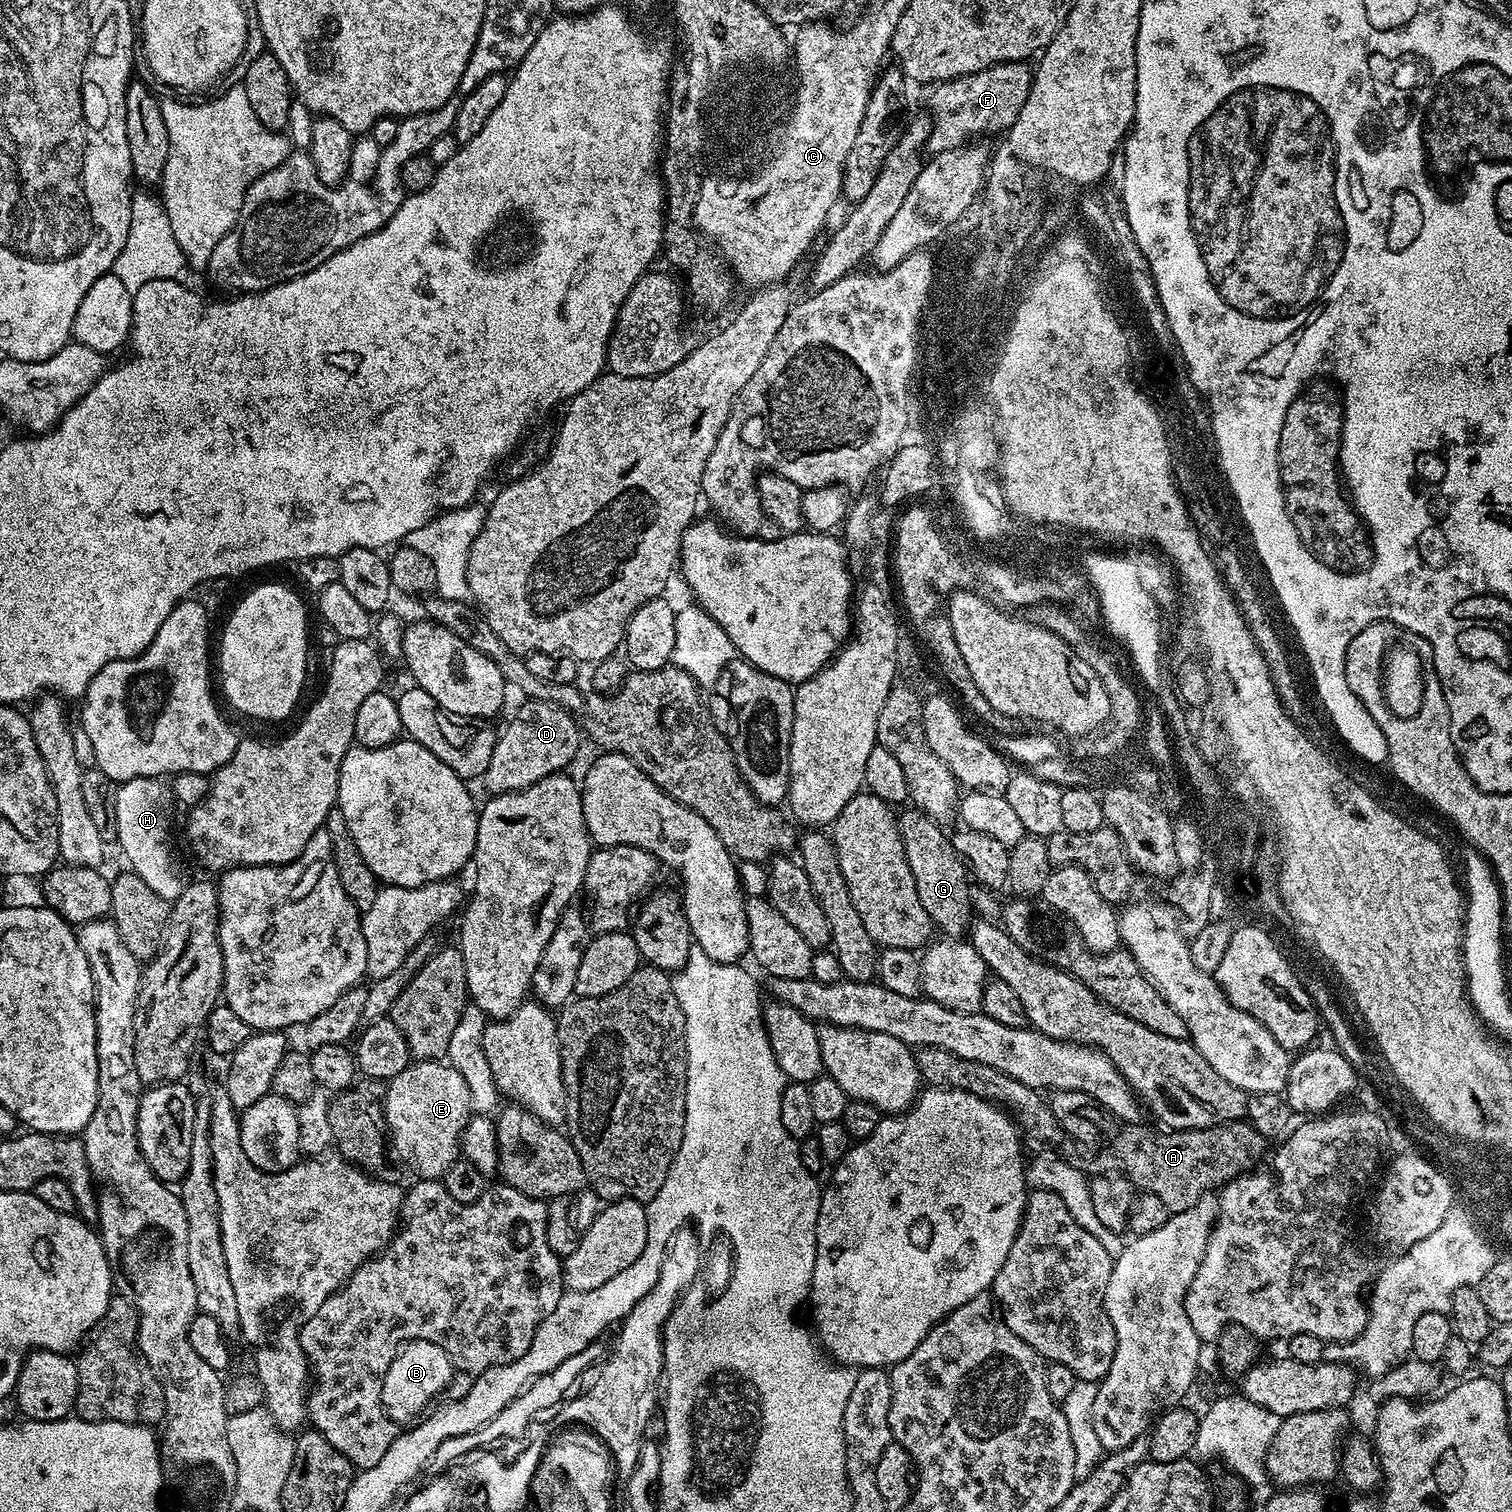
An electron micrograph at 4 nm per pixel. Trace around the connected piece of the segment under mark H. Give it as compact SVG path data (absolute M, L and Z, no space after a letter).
M159 777L130 779L117 787L116 844L128 860L129 869L136 872L150 890L169 902L180 896L186 883L178 872L171 844L174 805L171 787Z

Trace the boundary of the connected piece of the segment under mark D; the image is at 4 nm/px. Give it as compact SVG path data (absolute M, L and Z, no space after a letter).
M525 699L523 703L524 705L517 710L516 717L505 726L504 732L502 728L502 731L497 735L494 754L490 754L490 766L486 766L484 771L482 783L484 783L484 788L488 794L492 796L526 790L542 778L563 773L567 769L564 767L575 758L576 751L580 748L582 729L571 714L563 712L555 704L529 699Z

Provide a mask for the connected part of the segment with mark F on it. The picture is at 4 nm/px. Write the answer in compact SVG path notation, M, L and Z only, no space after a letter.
M1027 63L995 64L981 72L972 72L969 76L959 76L953 80L942 80L929 98L932 107L929 130L929 153L949 152L963 148L979 132L996 132L1007 130L1016 121L1026 98L1032 89L1033 69Z

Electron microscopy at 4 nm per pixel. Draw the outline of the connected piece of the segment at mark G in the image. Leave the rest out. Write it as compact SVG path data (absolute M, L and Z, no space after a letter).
M904 810L908 812L899 813L898 823L900 825L900 837L904 847L904 857L910 866L910 874L914 874L914 886L918 890L918 899L922 906L926 906L926 914L937 929L944 931L943 935L948 938L960 938L969 931L974 923L974 913L970 900L968 888L970 877L965 869L963 862L958 858L954 850L949 833L943 832L941 825L932 820L926 814L915 810Z

